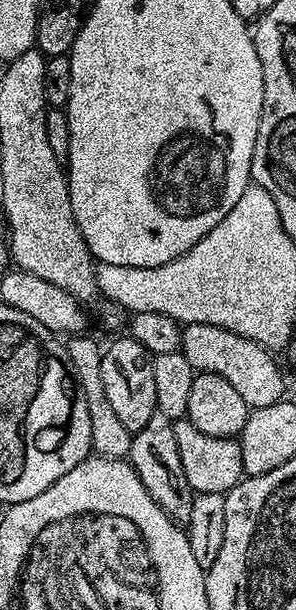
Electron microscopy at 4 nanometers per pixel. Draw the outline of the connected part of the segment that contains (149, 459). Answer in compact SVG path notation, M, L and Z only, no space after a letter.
M158 411L133 436L133 444L127 456L127 462L143 481L147 493L168 512L175 521L188 520L193 504L194 492L183 473L183 461L179 461L179 445L175 442L174 420L163 417Z

